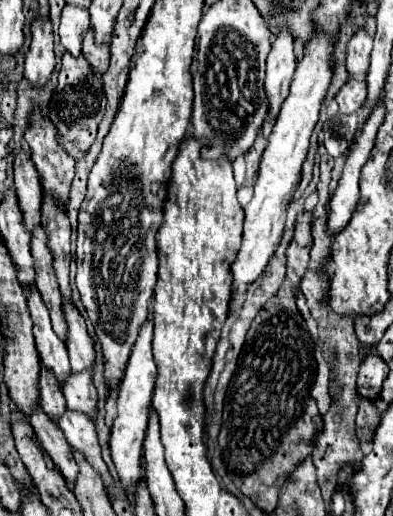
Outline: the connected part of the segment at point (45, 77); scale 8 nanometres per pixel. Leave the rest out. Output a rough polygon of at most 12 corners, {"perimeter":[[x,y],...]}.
{"perimeter":[[49,19],[31,25],[33,41],[25,55],[25,79],[47,87],[53,69]]}

